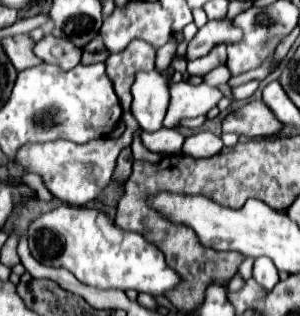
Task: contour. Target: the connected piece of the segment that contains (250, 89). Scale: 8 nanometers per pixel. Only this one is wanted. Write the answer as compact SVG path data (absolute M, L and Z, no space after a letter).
M251 80L251 82L245 82L245 84L241 84L241 86L231 88L233 100L245 100L245 98L253 96L253 92L257 90L257 86L259 86L259 80Z

